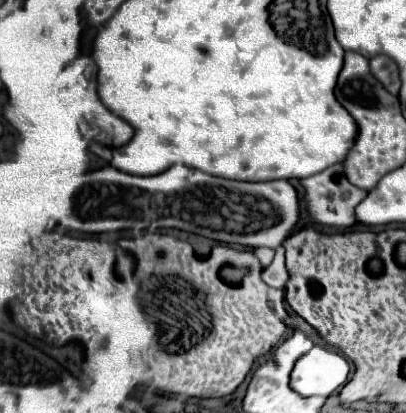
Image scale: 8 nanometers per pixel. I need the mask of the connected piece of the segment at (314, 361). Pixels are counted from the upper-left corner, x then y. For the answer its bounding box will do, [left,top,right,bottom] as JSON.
[291,346,347,396]

